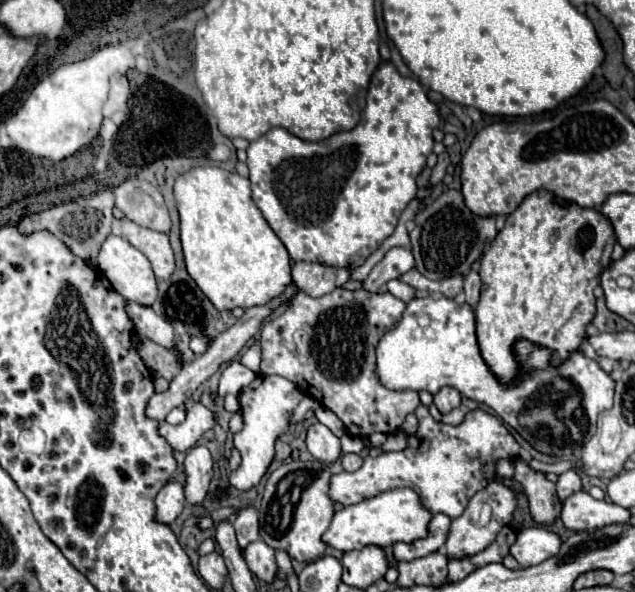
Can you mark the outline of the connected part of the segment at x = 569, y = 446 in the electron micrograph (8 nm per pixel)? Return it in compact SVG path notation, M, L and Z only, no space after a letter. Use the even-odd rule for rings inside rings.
M446 297L412 299L398 327L382 335L376 357L376 373L388 389L424 389L434 395L444 385L456 387L464 397L488 405L534 449L560 459L580 453L584 443L596 433L596 417L612 407L614 397L614 379L600 369L598 361L572 351L566 361L552 365L552 351L528 339L514 343L514 359L518 363L516 381L500 383L480 355L472 307L468 303L458 305ZM422 315L428 315L428 325L420 325L418 319Z

